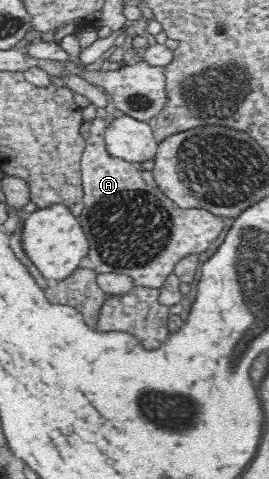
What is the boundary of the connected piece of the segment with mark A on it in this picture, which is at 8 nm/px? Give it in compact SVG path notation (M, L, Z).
M100 116L91 121L90 137L85 141L80 164L81 181L86 197L83 211L78 215L82 229L90 244L88 259L100 273L118 273L131 276L138 286L162 288L170 276L175 275L177 263L186 256L202 253L218 239L225 229L225 221L204 209L180 209L166 197L158 186L144 182L140 166L124 160L115 160L105 149L105 132L108 124Z

